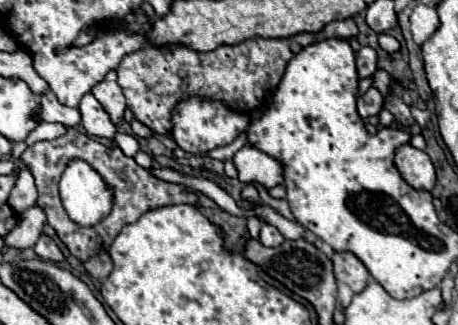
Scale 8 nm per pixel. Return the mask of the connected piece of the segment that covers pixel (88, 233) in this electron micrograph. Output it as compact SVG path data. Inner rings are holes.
M68 128L68 132L64 136L58 136L50 142L36 142L34 146L26 148L26 152L20 156L20 160L24 160L28 164L28 168L32 170L32 176L34 176L36 188L38 188L38 206L44 210L48 224L56 230L58 238L64 242L64 246L70 250L70 254L80 258L82 262L90 258L90 240L98 240L100 244L112 242L120 234L120 228L124 224L136 222L148 208L166 206L166 204L196 204L196 196L188 188L184 188L180 184L168 184L164 180L158 180L156 176L148 174L148 170L138 166L134 162L134 158L128 158L120 148L108 148L100 142L94 142L92 138L88 138L86 134L82 134L74 128ZM70 160L88 162L92 166L92 170L96 170L102 176L104 184L112 190L112 210L104 220L100 220L94 226L78 226L76 222L72 222L68 218L68 214L62 206L58 182L60 182L60 176Z

